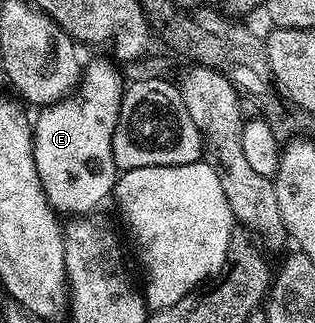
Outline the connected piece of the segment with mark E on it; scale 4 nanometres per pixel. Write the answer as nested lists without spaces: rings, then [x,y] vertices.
[[[97,58],[84,67],[75,96],[44,107],[33,122],[33,159],[50,204],[61,214],[88,215],[92,211],[89,209],[93,206],[93,197],[101,190],[100,184],[93,182],[89,175],[93,165],[102,162],[107,168],[113,166],[113,133],[126,83],[121,82],[118,67],[105,58]]]

